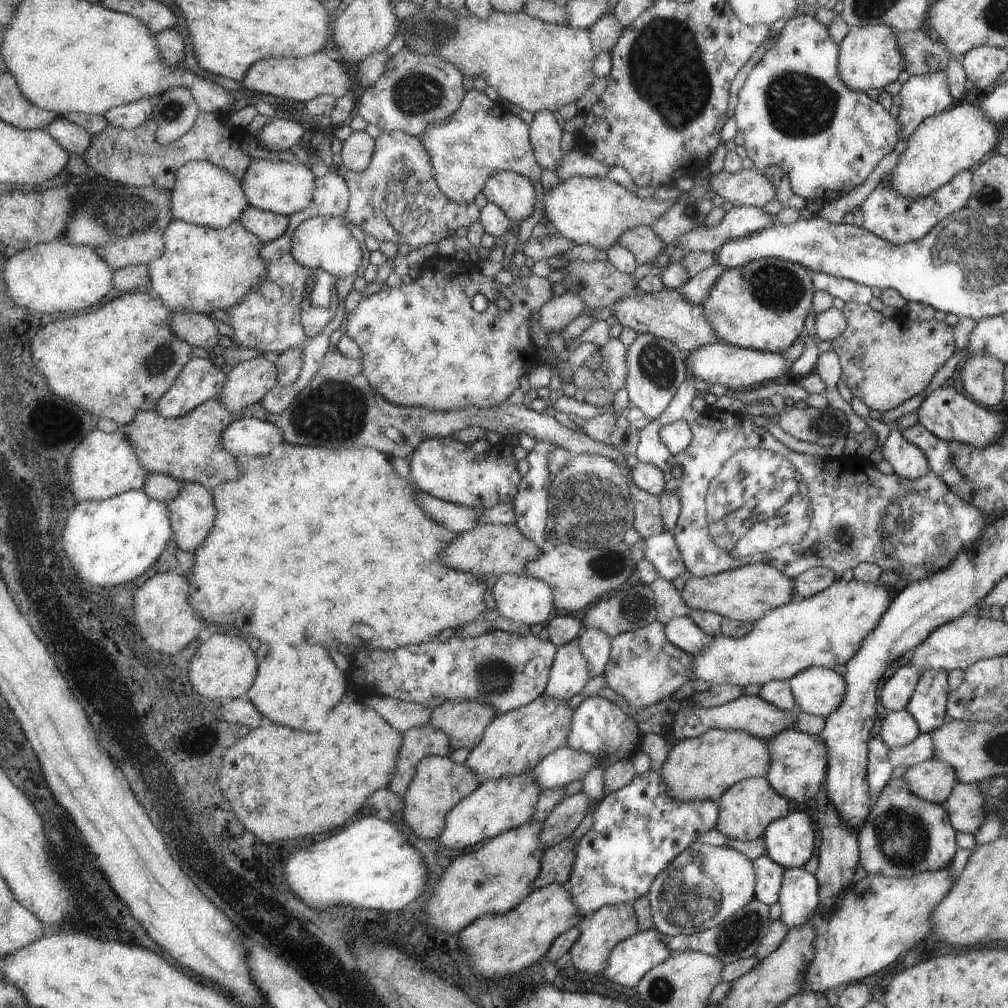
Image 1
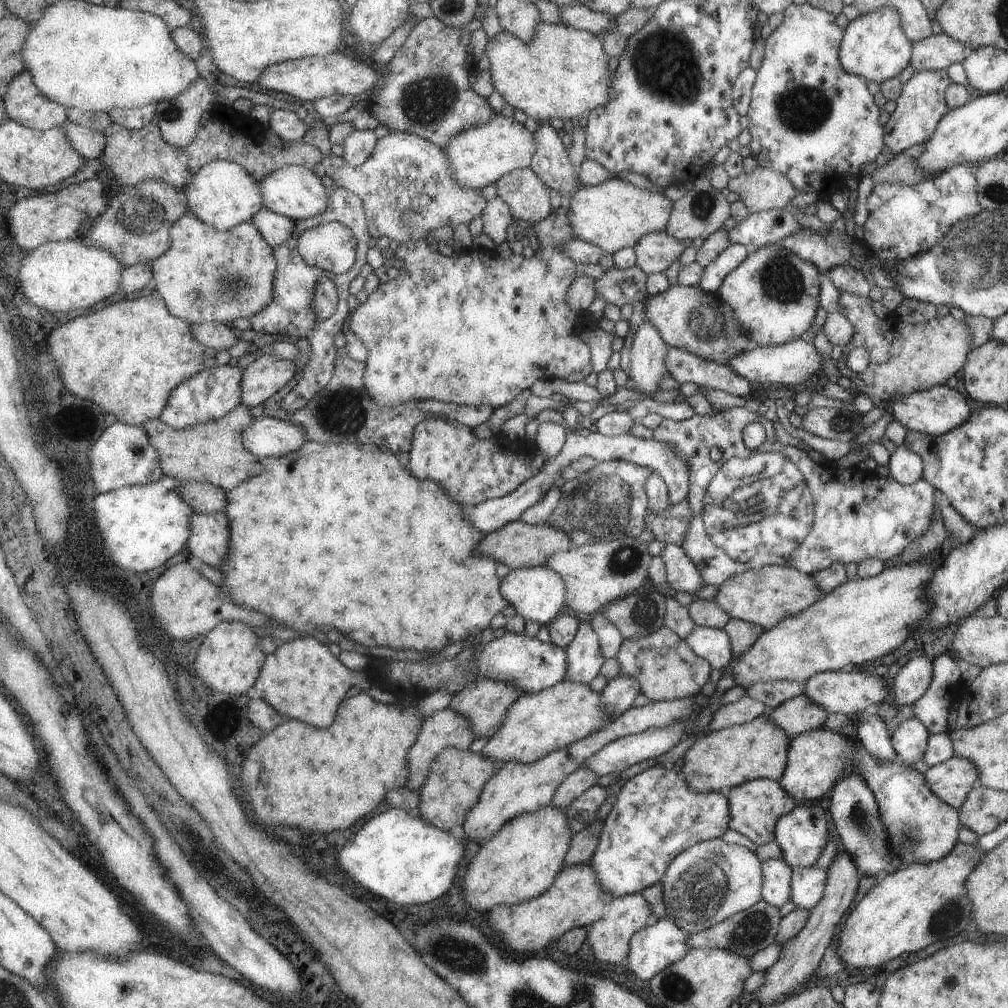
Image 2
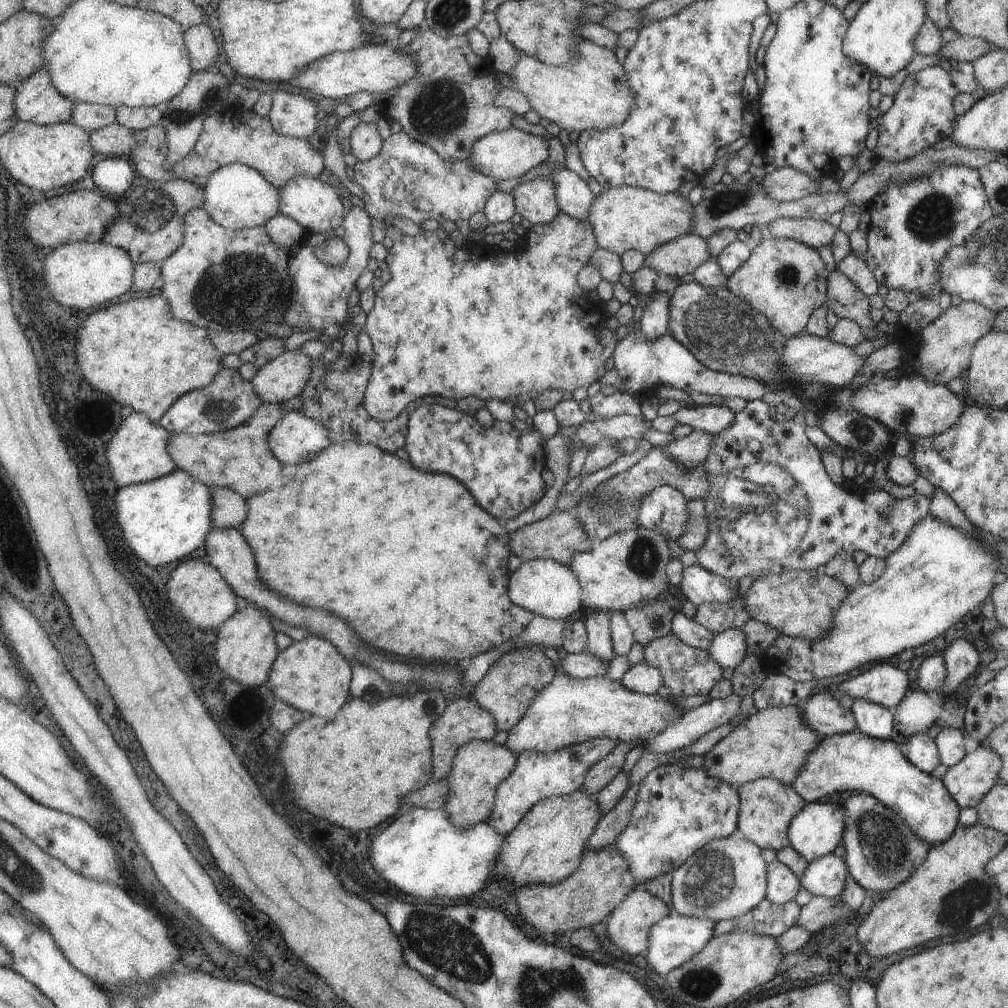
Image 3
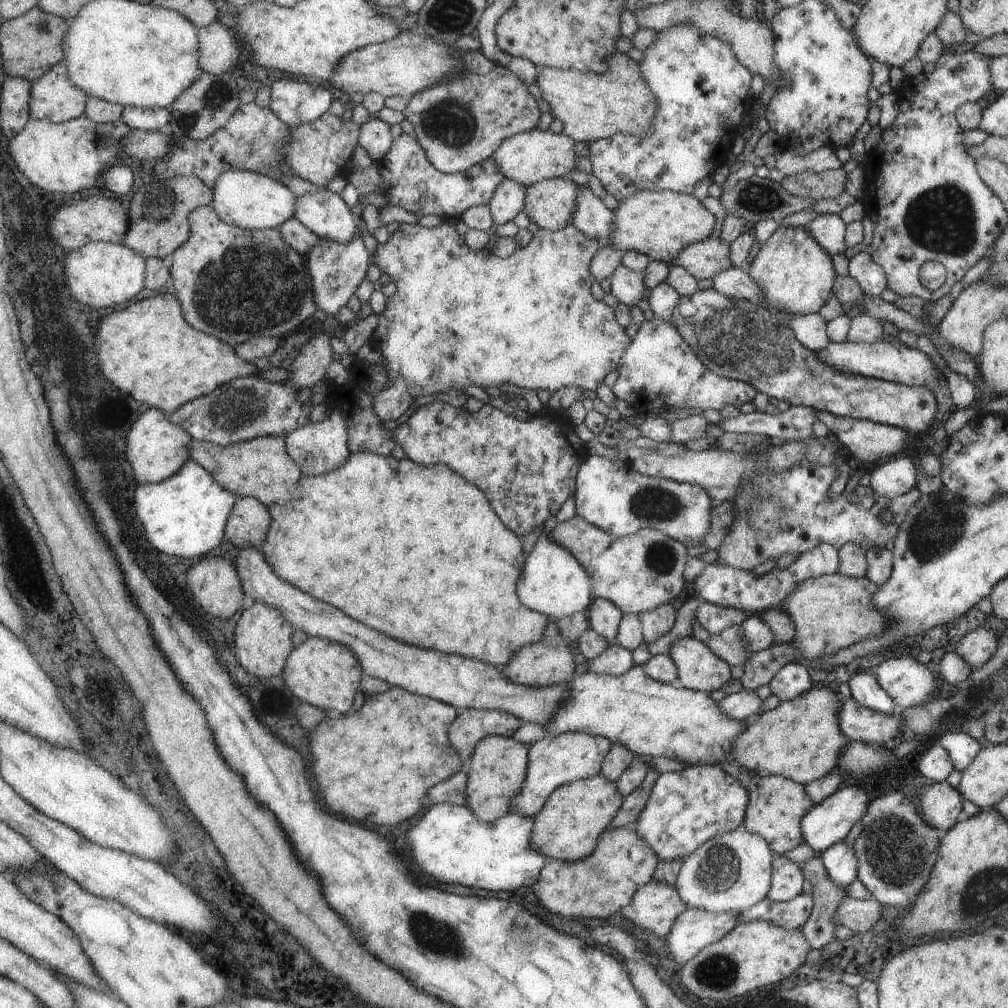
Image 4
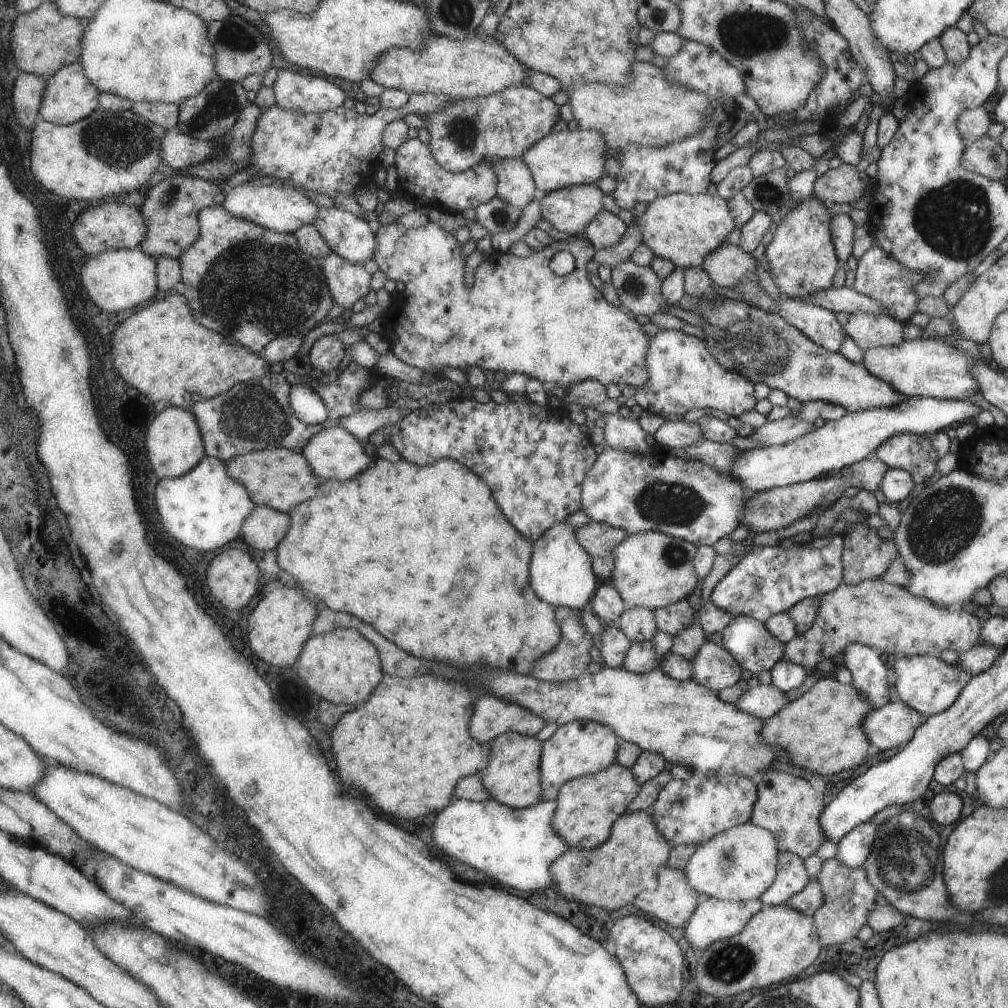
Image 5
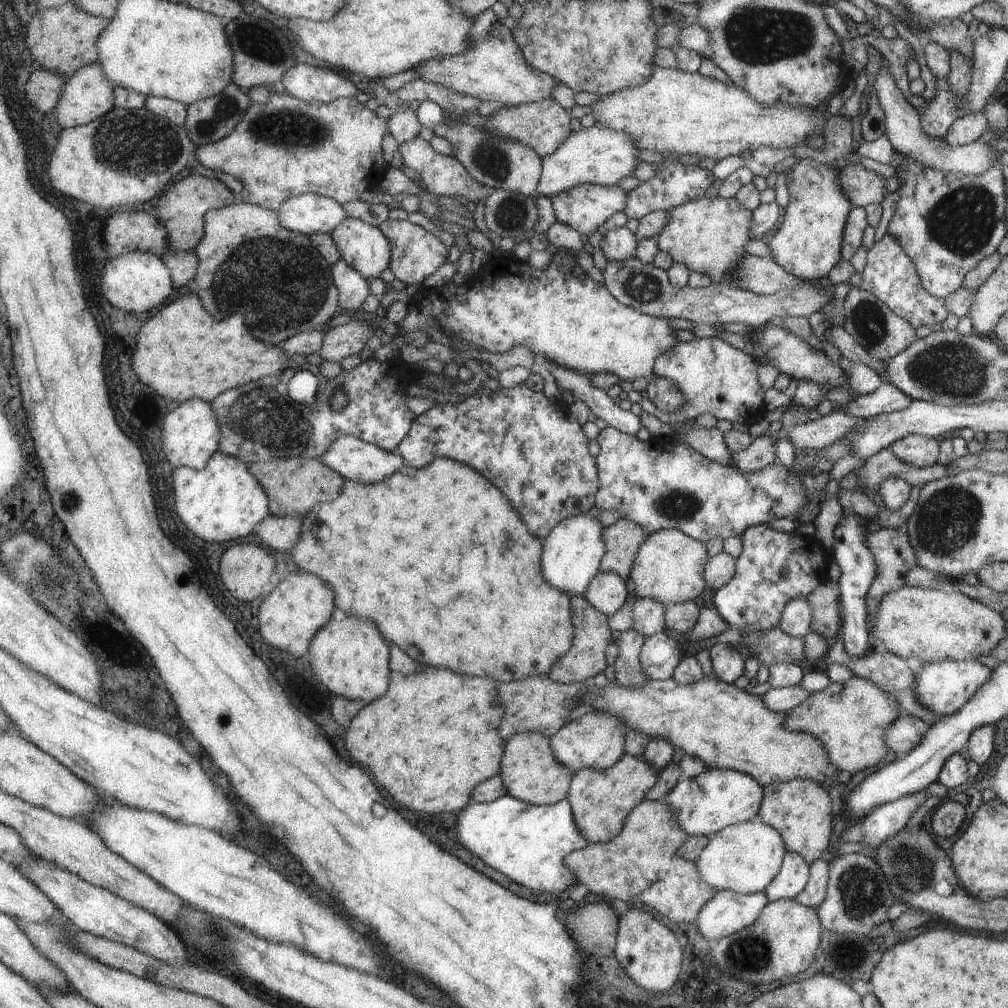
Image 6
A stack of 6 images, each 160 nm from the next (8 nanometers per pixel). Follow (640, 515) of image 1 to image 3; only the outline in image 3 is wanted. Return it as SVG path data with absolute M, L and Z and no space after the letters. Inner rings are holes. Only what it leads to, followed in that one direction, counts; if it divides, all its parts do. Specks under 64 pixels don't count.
M699 498L688 500L688 520L685 524L683 534L675 538L678 546L684 550L697 550L705 540L707 532L707 520L705 520L705 510L703 501Z

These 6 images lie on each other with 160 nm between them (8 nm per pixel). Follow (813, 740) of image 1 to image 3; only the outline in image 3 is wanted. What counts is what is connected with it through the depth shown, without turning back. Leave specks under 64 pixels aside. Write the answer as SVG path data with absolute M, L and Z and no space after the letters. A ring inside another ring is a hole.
M855 730L822 737L815 750L805 756L791 786L809 803L845 790L867 792L887 810L895 812L929 848L949 840L949 836L956 831L959 807L944 784L905 759L900 746L891 739L877 740Z

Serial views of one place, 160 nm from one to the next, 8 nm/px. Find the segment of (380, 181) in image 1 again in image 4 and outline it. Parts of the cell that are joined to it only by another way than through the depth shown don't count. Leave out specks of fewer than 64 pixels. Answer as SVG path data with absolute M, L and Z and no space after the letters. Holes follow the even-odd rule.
M409 134L395 138L391 151L378 163L381 182L377 192L385 196L389 204L423 217L435 215L444 221L461 219L465 212L478 205L490 205L493 196L506 180L499 164L492 158L471 166L469 170L446 174L437 170L427 157L420 141Z

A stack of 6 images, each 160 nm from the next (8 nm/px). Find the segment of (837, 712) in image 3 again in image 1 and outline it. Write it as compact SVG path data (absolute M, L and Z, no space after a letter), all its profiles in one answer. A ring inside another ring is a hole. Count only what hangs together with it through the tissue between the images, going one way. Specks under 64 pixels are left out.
M739 695L737 698L725 704L703 708L689 703L688 698L683 702L682 709L674 717L670 728L672 735L681 739L696 737L709 729L725 729L743 731L760 739L769 740L785 729L791 729L796 724L796 714L800 710L795 707L786 711L777 708L776 705L766 703L762 698L756 696Z

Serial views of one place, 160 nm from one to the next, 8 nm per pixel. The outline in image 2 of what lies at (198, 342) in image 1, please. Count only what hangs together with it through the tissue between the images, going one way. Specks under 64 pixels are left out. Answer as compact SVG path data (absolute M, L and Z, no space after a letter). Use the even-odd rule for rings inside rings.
M221 322L191 323L191 332L205 347L228 349L237 344L238 331Z

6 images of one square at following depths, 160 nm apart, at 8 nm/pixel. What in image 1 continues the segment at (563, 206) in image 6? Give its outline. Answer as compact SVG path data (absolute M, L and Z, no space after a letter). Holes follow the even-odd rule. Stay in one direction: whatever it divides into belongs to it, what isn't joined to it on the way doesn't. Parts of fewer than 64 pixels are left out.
M501 171L488 180L483 194L498 204L517 223L529 221L535 208L535 190L529 177L515 171Z

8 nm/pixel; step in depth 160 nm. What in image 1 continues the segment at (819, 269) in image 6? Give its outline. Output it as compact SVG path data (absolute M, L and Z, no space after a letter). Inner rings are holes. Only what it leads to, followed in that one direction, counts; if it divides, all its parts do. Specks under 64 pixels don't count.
M765 257L725 269L702 302L718 342L763 352L789 349L811 308L811 278L801 264Z

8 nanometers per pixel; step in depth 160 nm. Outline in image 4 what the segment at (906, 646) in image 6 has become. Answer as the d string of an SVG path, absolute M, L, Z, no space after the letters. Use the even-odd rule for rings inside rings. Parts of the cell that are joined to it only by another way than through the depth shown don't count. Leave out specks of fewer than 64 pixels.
M837 573L799 582L793 592L778 605L793 622L794 638L789 643L758 651L745 660L743 674L739 678L741 688L756 691L767 685L783 665L794 664L793 660L827 657L859 640L879 636L883 632L883 618L871 604L871 596L877 590L879 587L865 577L849 578Z

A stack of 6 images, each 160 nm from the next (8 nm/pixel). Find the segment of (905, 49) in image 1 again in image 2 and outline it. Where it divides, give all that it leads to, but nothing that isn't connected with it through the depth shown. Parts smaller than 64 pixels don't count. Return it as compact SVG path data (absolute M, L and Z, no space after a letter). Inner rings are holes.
M943 33L911 42L912 55L908 65L913 72L947 69L954 62L962 63L970 48L961 46Z

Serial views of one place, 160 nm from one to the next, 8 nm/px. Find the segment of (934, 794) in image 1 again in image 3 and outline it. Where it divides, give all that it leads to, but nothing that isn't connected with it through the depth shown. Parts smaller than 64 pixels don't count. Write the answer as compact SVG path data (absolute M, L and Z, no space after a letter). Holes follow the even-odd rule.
M977 746L939 778L953 802L961 809L975 807L997 783L1001 758L991 748Z

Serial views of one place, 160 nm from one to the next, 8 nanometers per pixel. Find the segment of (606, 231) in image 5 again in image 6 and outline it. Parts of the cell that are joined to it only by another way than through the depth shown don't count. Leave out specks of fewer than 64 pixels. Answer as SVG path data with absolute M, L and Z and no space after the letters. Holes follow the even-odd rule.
M626 227L613 228L600 241L600 248L607 261L623 263L636 258L637 240Z

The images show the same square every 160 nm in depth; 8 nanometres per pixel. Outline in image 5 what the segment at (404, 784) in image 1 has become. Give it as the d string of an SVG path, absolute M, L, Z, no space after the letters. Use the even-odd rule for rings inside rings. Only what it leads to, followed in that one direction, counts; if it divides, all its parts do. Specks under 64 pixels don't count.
M479 692L469 732L477 742L489 745L497 736L507 732L533 737L544 725L544 720L527 708L489 692Z

